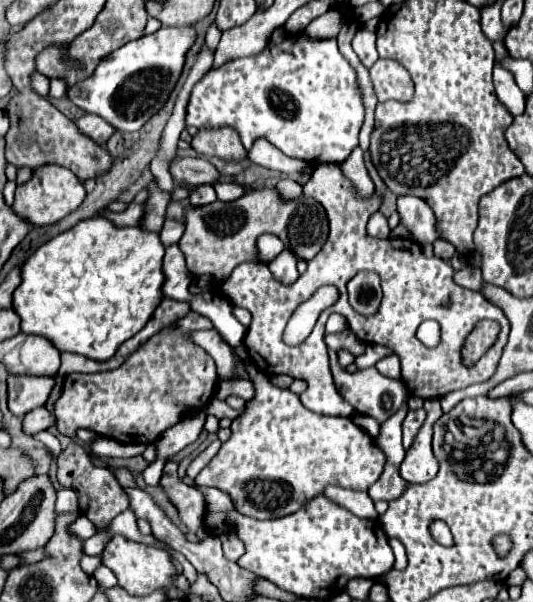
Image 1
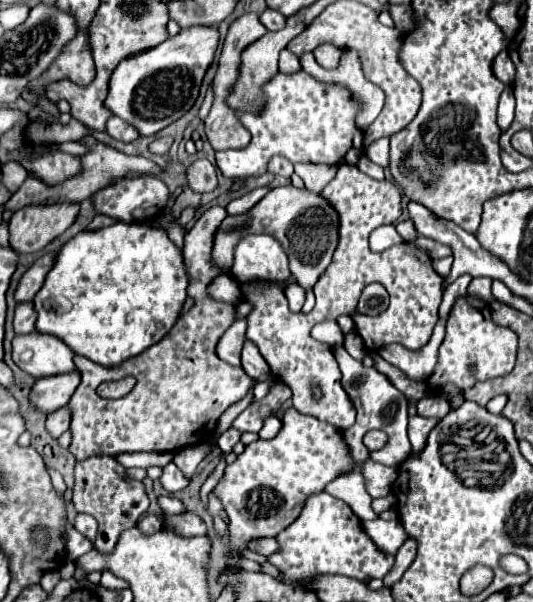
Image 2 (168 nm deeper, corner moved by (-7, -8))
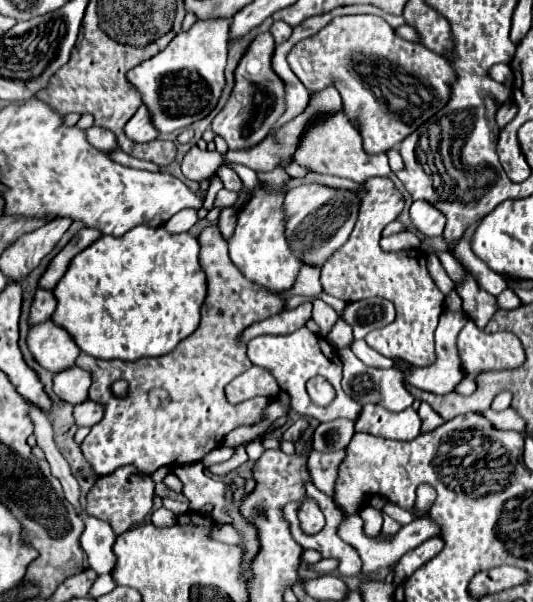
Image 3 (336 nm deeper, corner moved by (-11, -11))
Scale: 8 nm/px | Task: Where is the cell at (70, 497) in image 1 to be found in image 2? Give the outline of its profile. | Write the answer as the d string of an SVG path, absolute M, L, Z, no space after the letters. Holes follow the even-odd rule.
M77 513L77 517L75 517L75 529L81 531L83 535L87 535L89 539L95 539L97 521L91 515L87 515L87 513Z

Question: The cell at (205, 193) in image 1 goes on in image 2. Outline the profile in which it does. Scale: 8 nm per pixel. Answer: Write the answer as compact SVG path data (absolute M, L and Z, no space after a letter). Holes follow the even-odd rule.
M211 205L207 207L195 225L185 233L185 249L183 249L183 259L187 267L187 277L189 277L189 295L195 299L195 307L185 313L171 333L163 337L163 341L151 345L151 349L145 349L139 353L139 357L131 357L123 362L119 367L107 368L102 365L87 361L85 357L75 357L75 367L81 373L81 383L75 389L71 401L67 403L67 409L71 411L71 445L69 451L77 459L87 459L93 455L117 455L123 451L177 451L185 445L197 445L199 437L201 443L211 441L213 431L217 427L219 415L239 397L245 397L251 379L243 369L235 369L233 365L227 365L225 361L219 361L215 355L215 345L221 339L221 335L227 331L227 327L233 323L233 305L231 303L219 303L207 295L207 285L213 277L219 273L229 273L229 271L217 271L211 265L211 245L213 245L213 233L219 227L219 223L225 219L227 211L221 205ZM133 375L137 379L135 387L121 399L103 399L97 395L97 385L101 381L113 381L113 379L123 379L123 377Z

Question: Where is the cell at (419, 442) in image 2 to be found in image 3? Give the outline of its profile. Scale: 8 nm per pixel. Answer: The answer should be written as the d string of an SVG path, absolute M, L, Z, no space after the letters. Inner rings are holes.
M365 404L355 420L355 430L393 440L413 440L421 434L421 420L413 408L397 414L379 404Z

